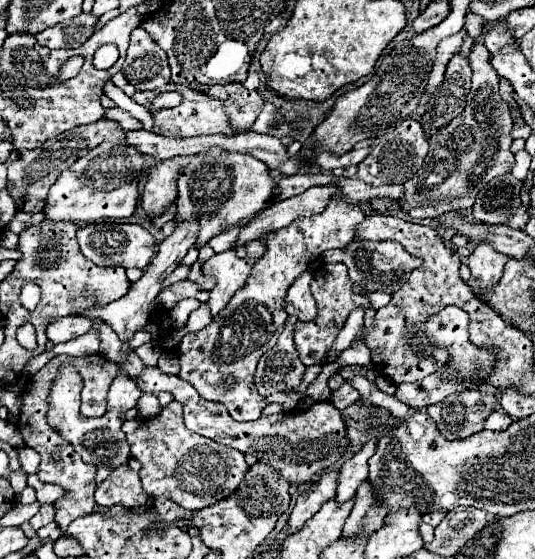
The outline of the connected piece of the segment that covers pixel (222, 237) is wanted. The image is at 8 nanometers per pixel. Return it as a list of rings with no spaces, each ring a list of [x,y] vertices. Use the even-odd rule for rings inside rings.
[[[243,224],[233,226],[233,228],[229,228],[229,230],[225,230],[225,232],[217,234],[217,236],[213,236],[213,240],[209,242],[211,248],[213,248],[215,252],[225,252],[227,248],[231,248],[231,244],[237,242],[237,236],[239,236],[241,228],[243,228]]]

